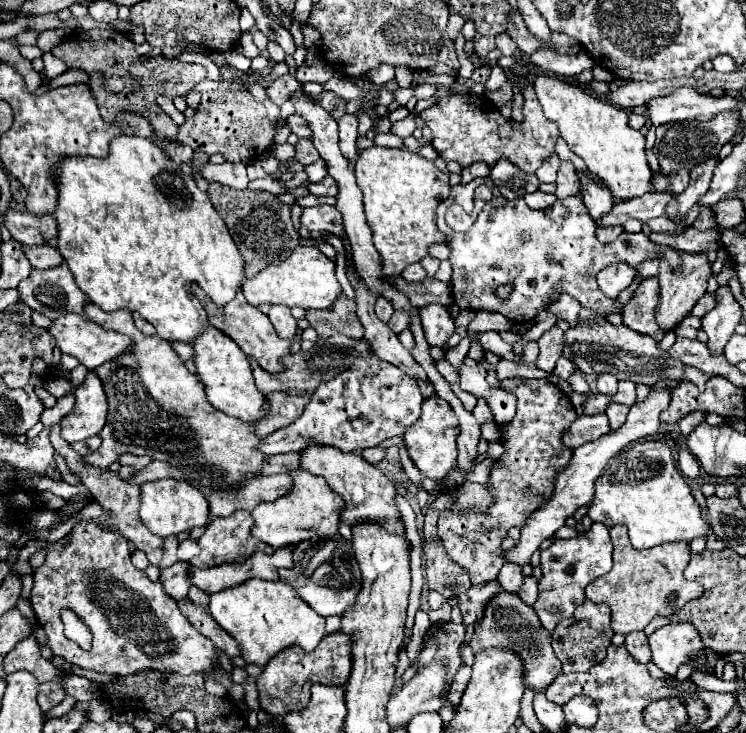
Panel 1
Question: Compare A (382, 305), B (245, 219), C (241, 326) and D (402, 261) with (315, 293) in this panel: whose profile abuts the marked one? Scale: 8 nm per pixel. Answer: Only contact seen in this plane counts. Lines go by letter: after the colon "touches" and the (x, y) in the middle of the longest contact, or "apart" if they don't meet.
A: apart
B: touches (273, 263)
C: touches (246, 299)
D: apart

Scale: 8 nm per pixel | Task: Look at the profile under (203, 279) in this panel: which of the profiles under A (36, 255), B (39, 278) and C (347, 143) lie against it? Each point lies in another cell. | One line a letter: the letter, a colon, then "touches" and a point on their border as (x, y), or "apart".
A: touches (58, 252)
B: touches (75, 280)
C: apart

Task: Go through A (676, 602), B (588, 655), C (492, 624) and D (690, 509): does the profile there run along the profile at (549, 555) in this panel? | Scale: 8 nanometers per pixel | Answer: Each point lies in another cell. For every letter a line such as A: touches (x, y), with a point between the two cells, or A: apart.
A: touches (611, 566)
B: touches (577, 606)
C: touches (539, 620)
D: touches (602, 522)

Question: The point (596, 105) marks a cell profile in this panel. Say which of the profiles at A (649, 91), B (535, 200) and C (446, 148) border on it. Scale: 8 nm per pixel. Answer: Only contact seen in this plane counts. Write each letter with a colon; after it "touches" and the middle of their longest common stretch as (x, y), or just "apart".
A: touches (614, 103)
B: apart
C: touches (543, 112)

